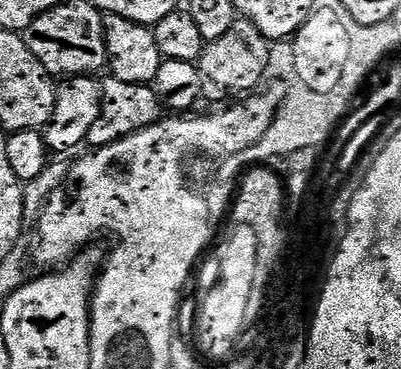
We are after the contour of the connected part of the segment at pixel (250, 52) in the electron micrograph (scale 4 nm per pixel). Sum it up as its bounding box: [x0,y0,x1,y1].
[196,18,271,101]

